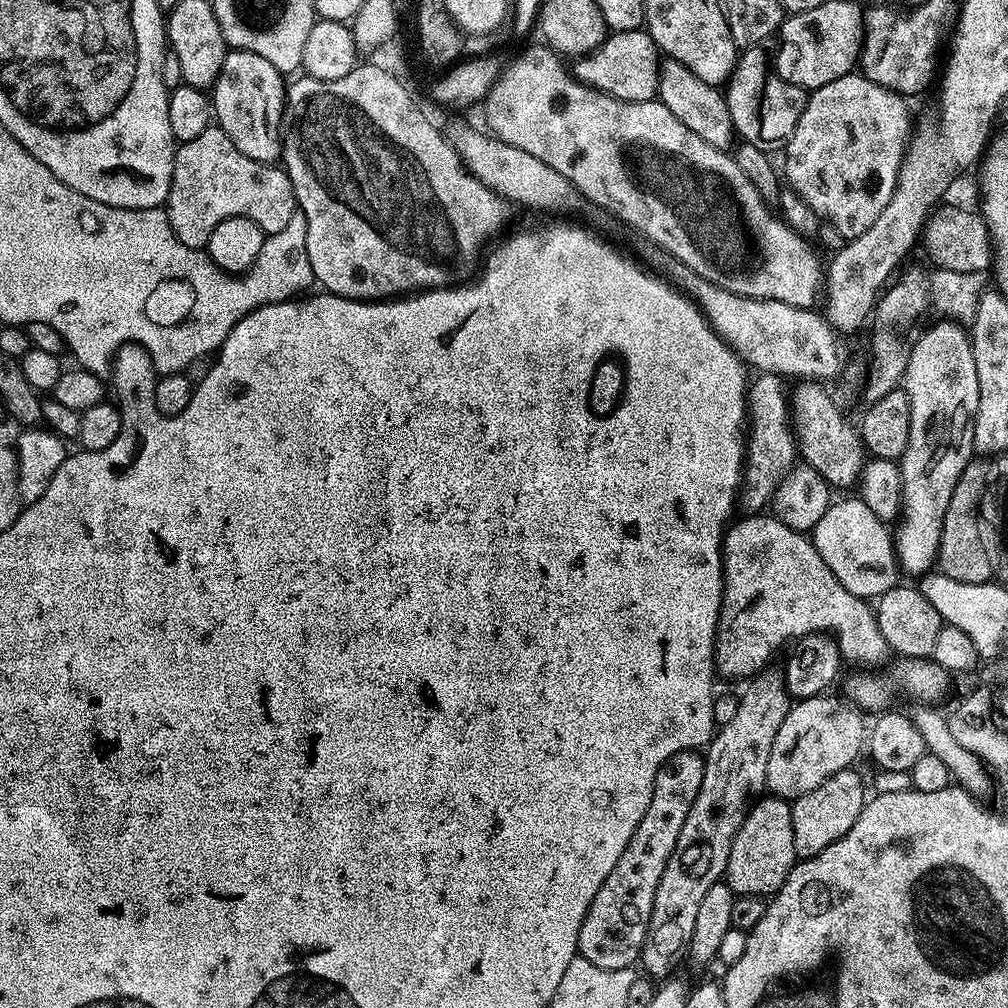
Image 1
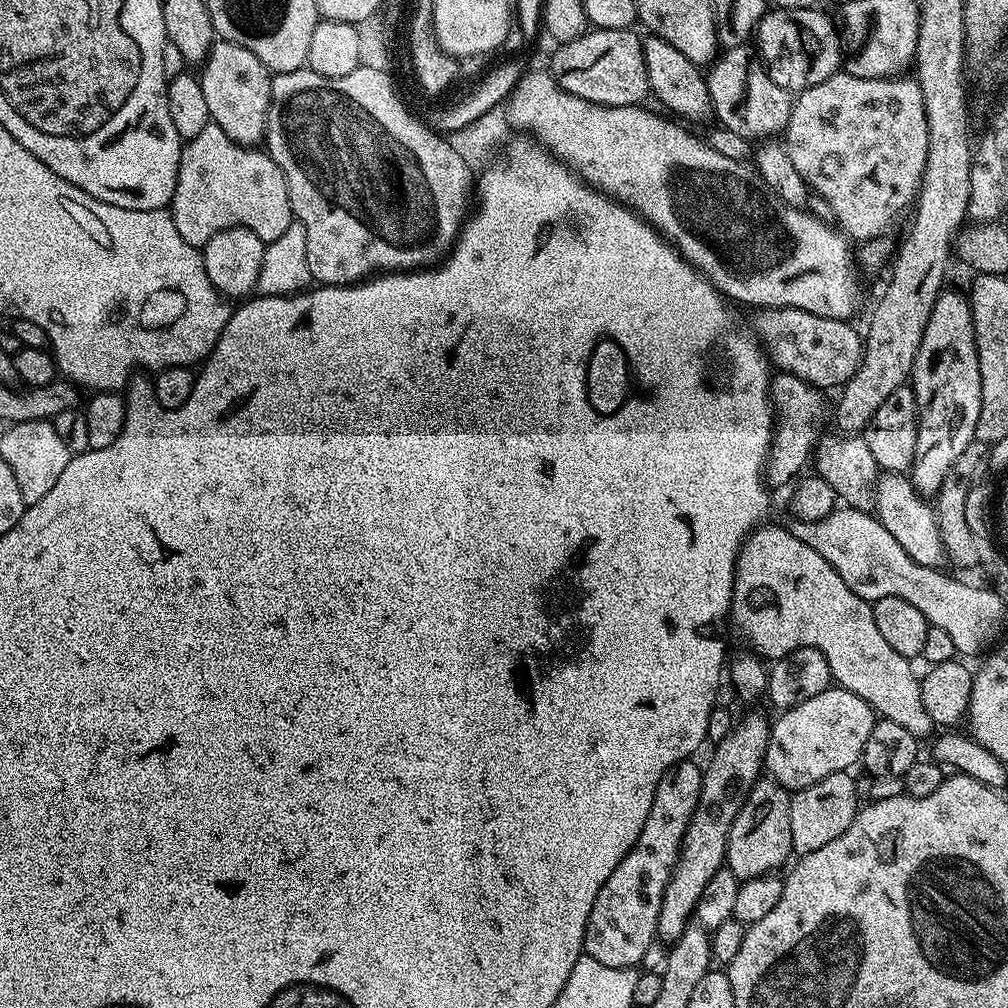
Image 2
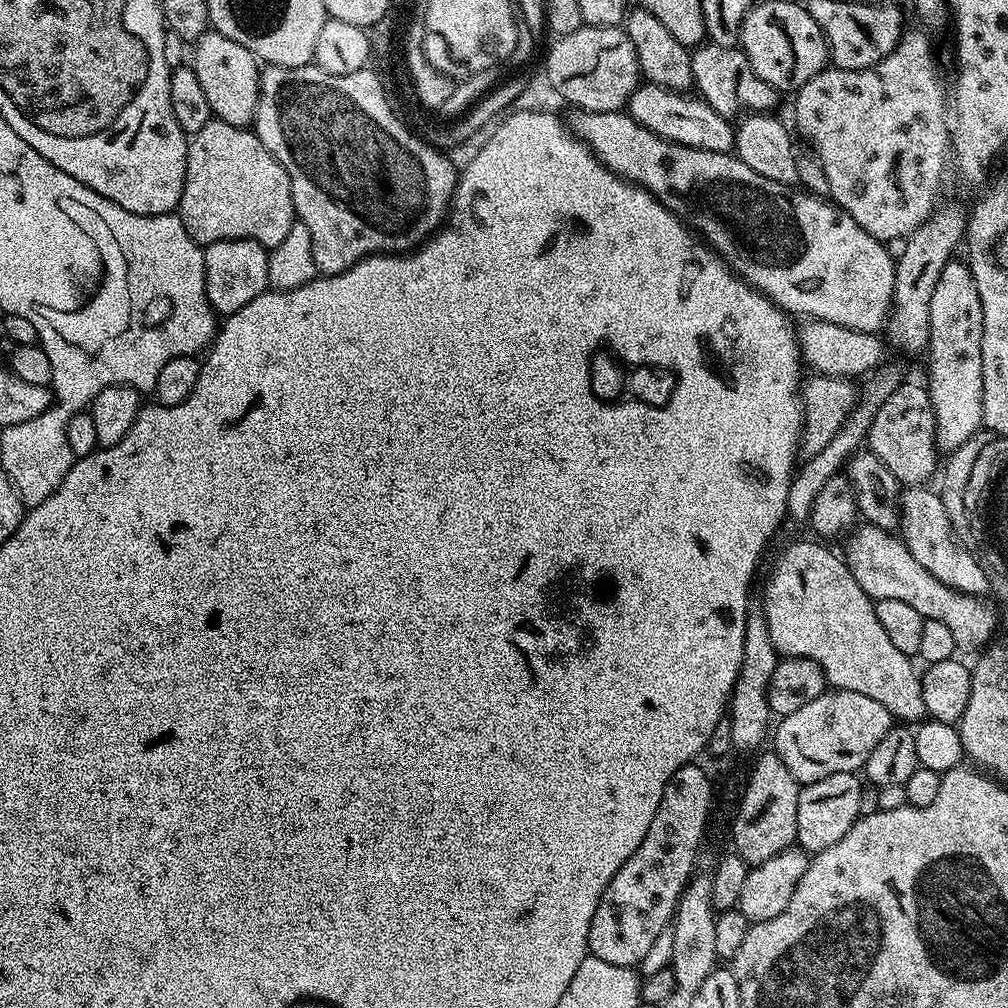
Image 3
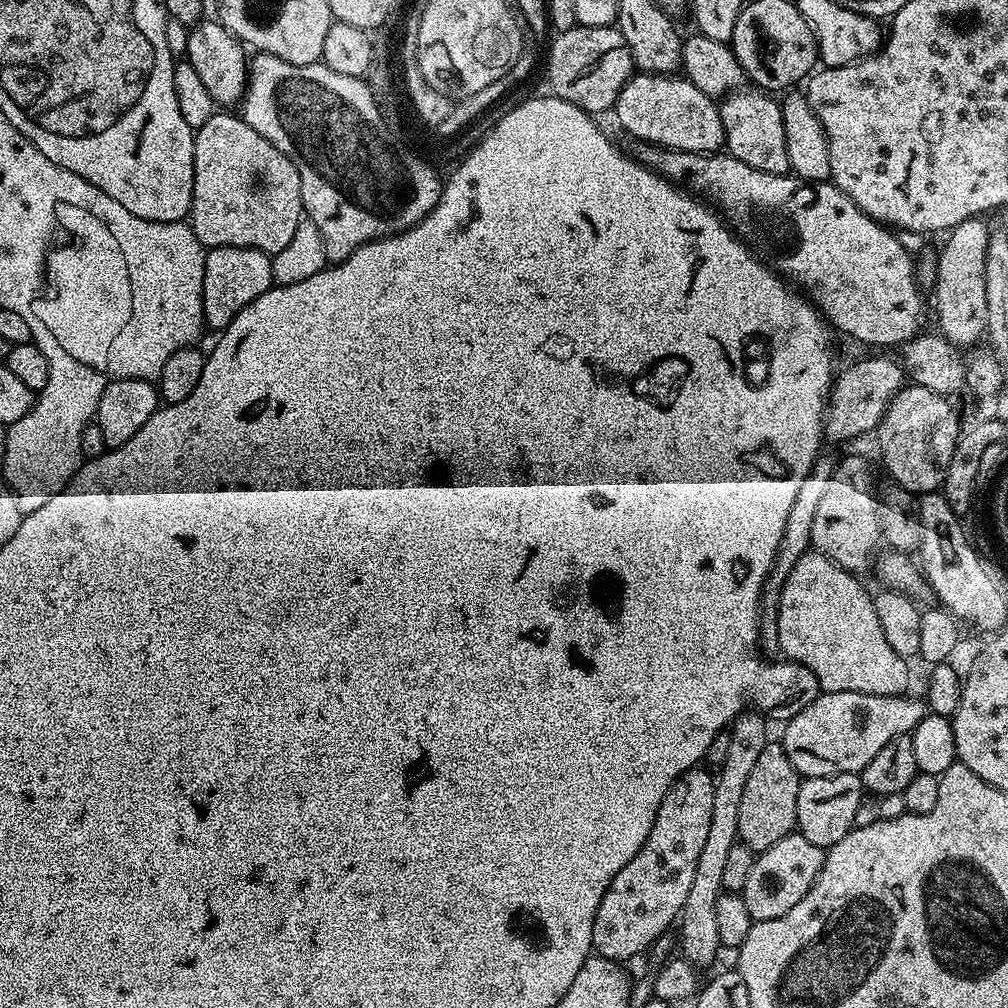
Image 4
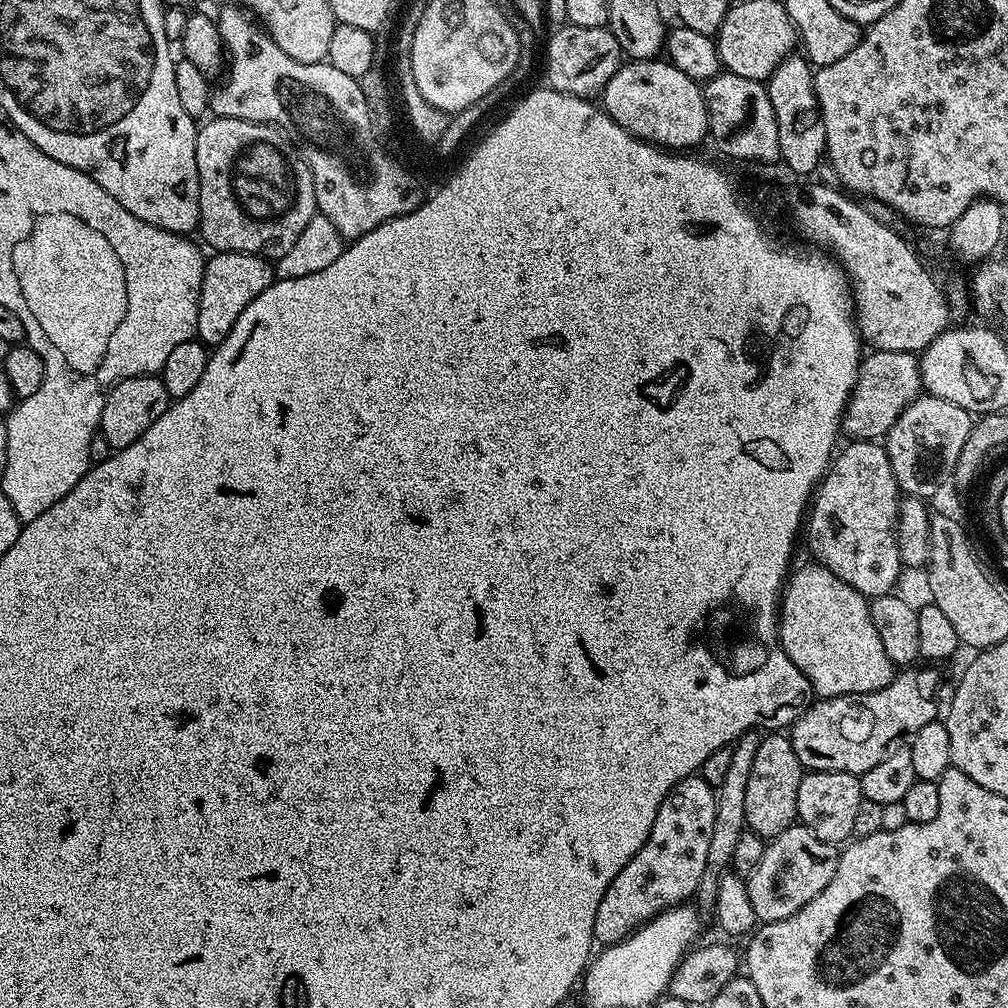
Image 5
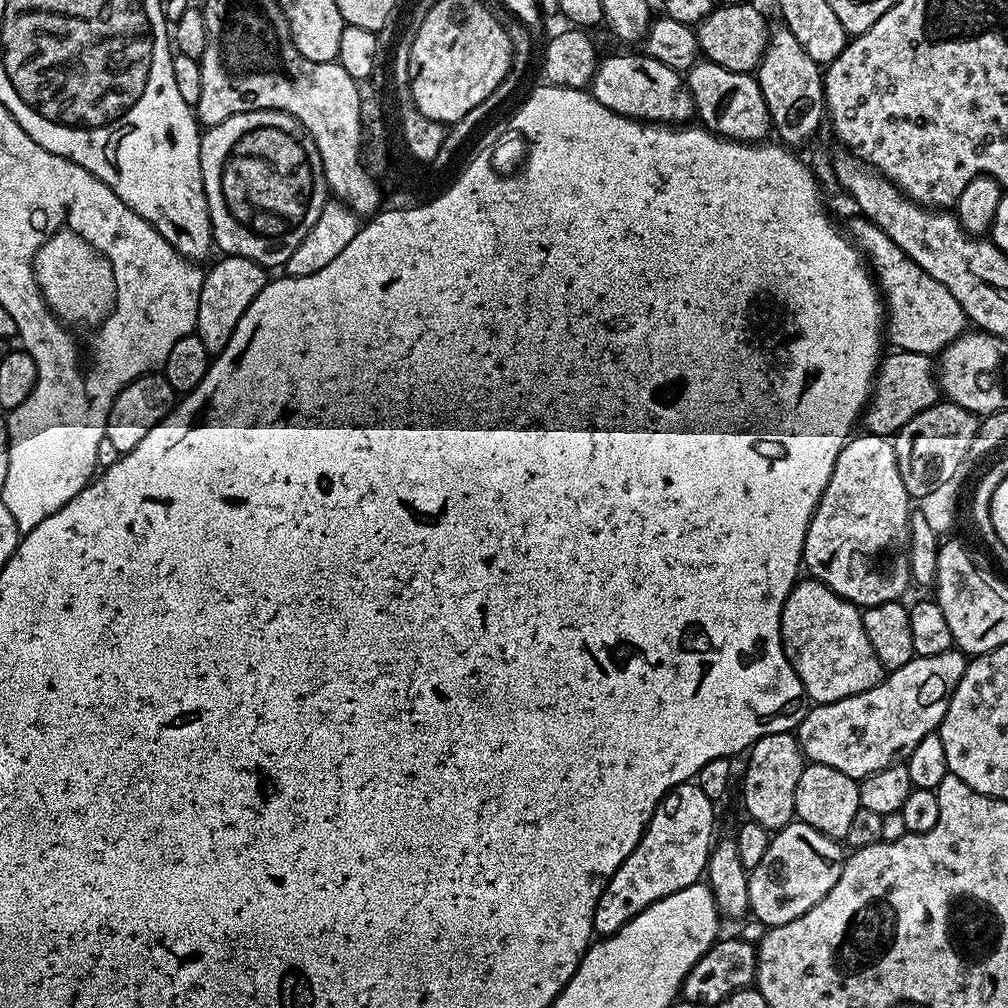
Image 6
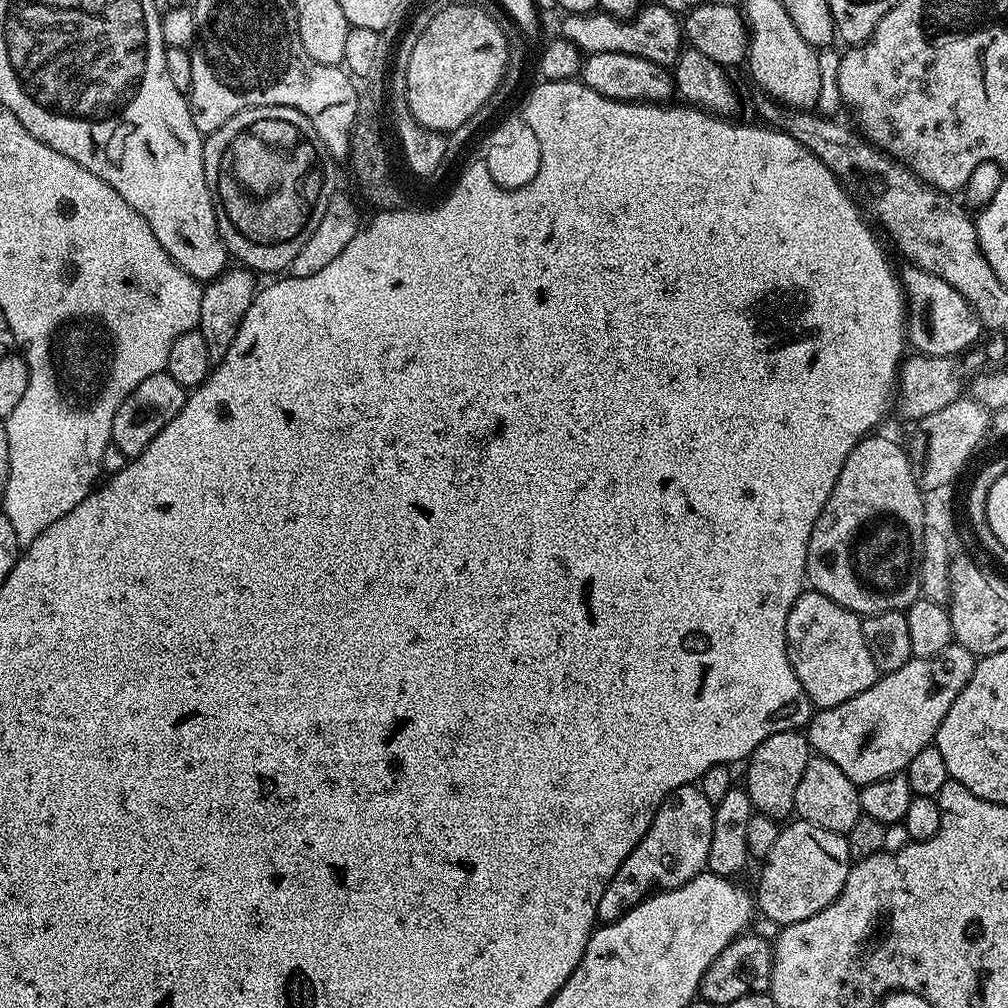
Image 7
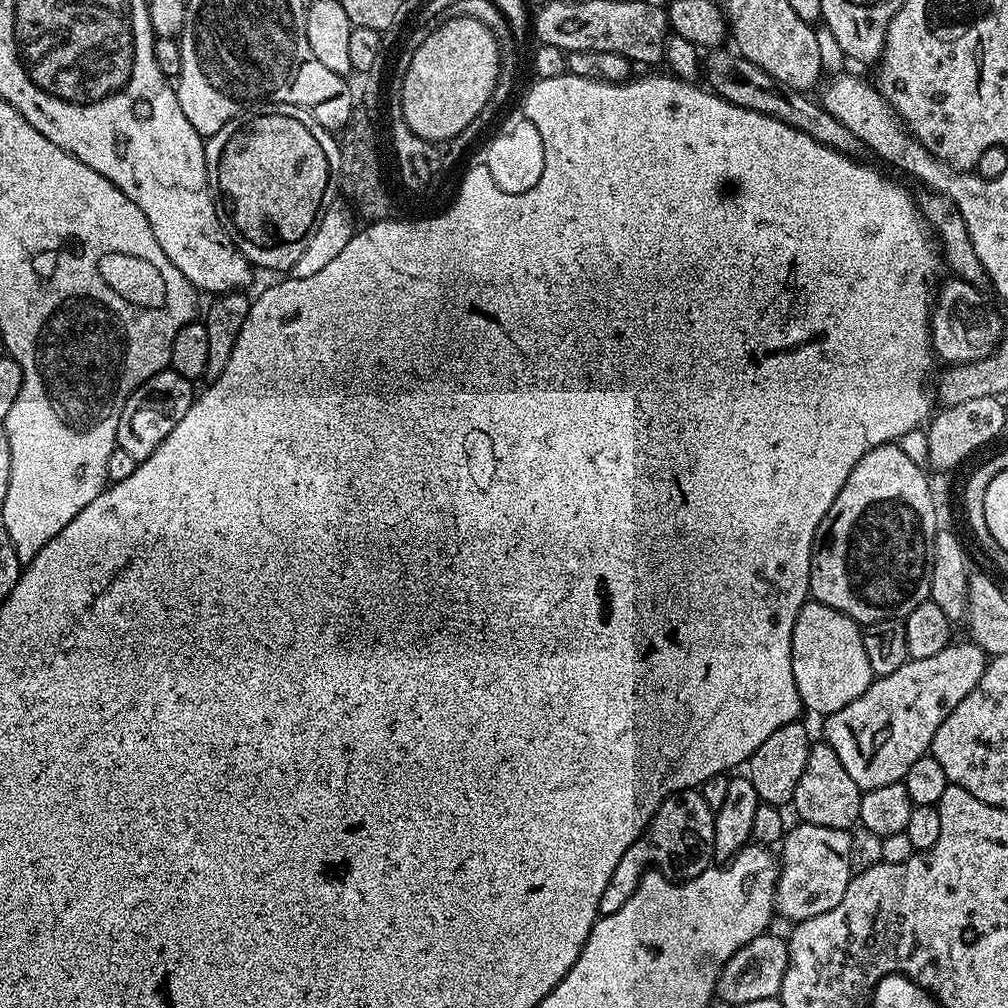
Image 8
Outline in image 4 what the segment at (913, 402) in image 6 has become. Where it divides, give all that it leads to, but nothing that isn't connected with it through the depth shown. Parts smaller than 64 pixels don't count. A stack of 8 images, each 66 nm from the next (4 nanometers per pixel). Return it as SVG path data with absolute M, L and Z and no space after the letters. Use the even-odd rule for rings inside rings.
M872 354L849 368L835 373L832 387L826 397L826 436L836 444L856 440L859 436L875 433L882 414L890 402L905 387L906 375L899 359L891 360L888 354Z

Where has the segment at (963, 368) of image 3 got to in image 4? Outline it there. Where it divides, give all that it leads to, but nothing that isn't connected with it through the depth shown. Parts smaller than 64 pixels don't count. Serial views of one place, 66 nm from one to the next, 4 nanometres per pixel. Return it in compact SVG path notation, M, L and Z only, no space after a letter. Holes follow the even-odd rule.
M981 217L964 219L949 229L941 252L937 253L934 290L934 308L938 318L938 332L955 348L975 347L987 329L984 262L989 242L988 225Z

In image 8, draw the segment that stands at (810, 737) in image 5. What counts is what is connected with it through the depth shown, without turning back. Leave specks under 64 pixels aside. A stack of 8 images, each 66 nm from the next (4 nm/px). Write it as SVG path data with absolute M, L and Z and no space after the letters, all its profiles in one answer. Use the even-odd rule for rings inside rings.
M949 643L947 648L938 650L938 654L930 658L908 659L902 666L898 666L898 670L894 670L894 674L875 677L871 686L861 696L854 698L850 706L842 706L842 710L823 717L823 743L830 745L834 754L838 754L846 774L850 774L850 778L854 778L856 785L864 792L878 786L901 783L906 770L910 770L910 766L914 766L918 758L929 755L938 726L942 726L954 706L958 706L958 702L962 702L962 698L966 698L966 694L970 694L970 690L978 686L978 678L982 678L984 673L986 654L977 644L956 643Z

